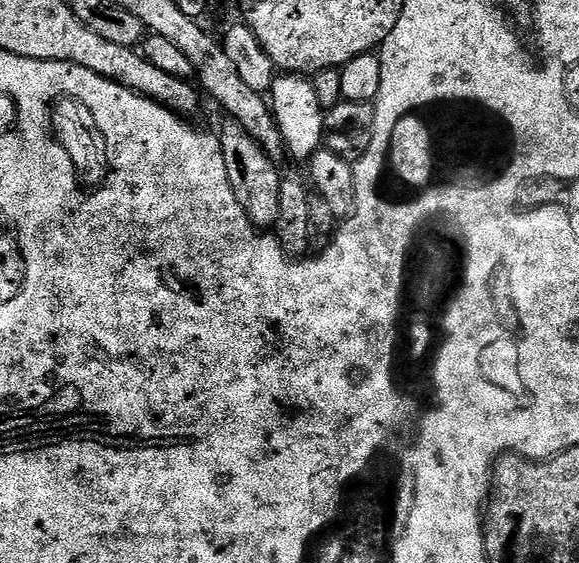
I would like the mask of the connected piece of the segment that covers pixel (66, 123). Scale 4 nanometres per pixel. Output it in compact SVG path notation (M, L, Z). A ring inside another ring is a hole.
M56 92L49 96L49 104L45 104L45 112L49 112L49 140L65 152L69 164L73 164L73 176L77 179L77 196L81 200L93 200L93 196L101 196L105 188L109 188L107 178L113 172L113 152L109 152L109 136L105 136L105 128L101 128L101 120L97 120L97 112L93 112L91 102L81 100L73 92Z

